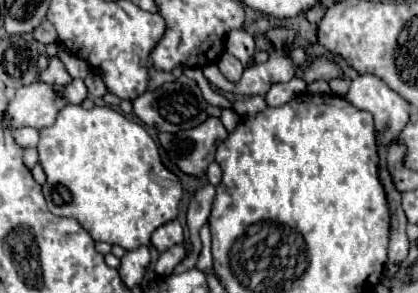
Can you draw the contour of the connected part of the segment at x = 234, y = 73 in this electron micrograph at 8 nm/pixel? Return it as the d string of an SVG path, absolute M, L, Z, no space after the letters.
M223 52L223 54L219 56L219 60L217 60L217 66L219 66L221 74L223 74L229 82L239 82L239 78L241 78L241 74L243 74L243 64L241 64L235 56Z

